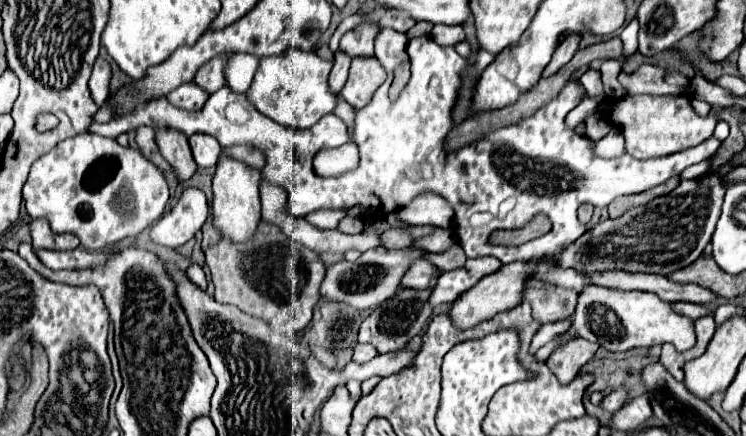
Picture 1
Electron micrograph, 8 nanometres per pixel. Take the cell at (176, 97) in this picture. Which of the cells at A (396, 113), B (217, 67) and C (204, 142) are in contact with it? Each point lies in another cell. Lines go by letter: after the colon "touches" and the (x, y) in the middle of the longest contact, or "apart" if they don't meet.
A: touches (187, 109)
B: touches (201, 86)
C: apart

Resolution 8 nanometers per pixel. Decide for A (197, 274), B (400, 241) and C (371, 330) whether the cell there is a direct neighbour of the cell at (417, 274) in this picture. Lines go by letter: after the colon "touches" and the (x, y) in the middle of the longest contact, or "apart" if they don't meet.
A: apart
B: apart
C: touches (424, 288)

